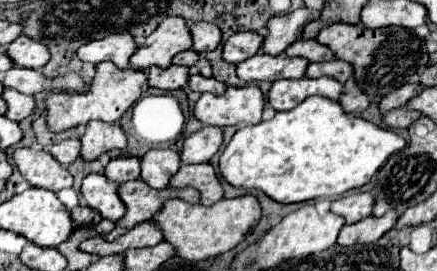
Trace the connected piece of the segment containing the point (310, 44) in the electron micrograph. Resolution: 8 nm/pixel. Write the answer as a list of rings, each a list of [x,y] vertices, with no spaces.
[[[315,38],[293,42],[293,44],[285,50],[285,54],[287,54],[287,56],[301,56],[301,58],[307,58],[309,62],[327,62],[327,60],[335,58],[335,54],[333,54],[327,46],[319,44]]]

